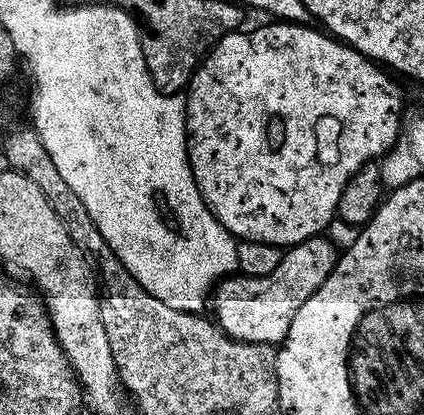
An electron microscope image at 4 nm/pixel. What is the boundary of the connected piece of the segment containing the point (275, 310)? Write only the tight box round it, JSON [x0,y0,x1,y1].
[210,235,338,346]

